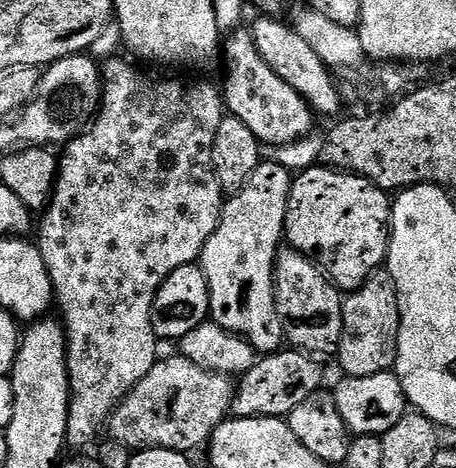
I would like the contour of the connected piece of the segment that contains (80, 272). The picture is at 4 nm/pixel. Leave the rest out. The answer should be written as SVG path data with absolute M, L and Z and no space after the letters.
M109 60L103 64L101 102L96 117L88 130L64 145L62 152L65 153L60 153L59 156L53 195L49 197L49 203L43 212L45 217L41 220L41 233L35 237L36 246L43 254L43 262L53 283L56 307L61 307L60 319L65 330L65 364L69 367L69 413L65 439L70 449L85 448L89 443L92 445L108 425L113 409L139 381L147 378L147 374L151 374L151 370L157 365L159 341L153 333L155 294L162 282L171 274L175 274L175 270L179 270L179 266L200 261L203 246L207 244L207 238L211 238L211 234L215 232L223 207L223 193L213 172L215 134L219 130L219 122L227 115L222 89L218 85L216 88L213 84L204 84L201 80L195 81L194 84L184 84L181 80L152 80L136 68L136 63L133 64L128 64L125 60Z

